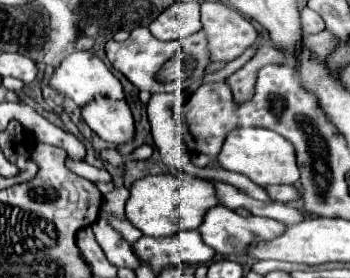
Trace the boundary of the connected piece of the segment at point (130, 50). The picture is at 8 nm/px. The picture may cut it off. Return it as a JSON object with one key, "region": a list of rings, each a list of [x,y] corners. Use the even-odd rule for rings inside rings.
{"region":[[[136,27],[126,41],[118,43],[118,41],[111,39],[110,43],[106,43],[104,49],[106,49],[106,57],[114,65],[114,69],[118,69],[140,91],[150,91],[150,93],[168,91],[166,83],[160,83],[156,79],[156,75],[164,67],[166,61],[170,61],[174,55],[178,55],[180,41],[156,41],[156,37],[152,37],[146,27]]]}

